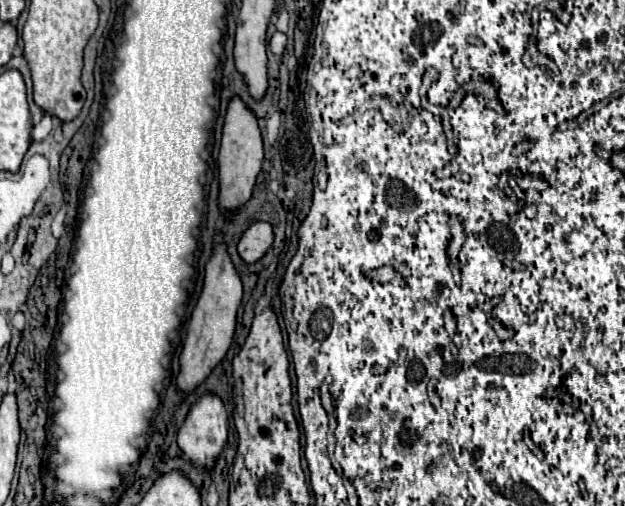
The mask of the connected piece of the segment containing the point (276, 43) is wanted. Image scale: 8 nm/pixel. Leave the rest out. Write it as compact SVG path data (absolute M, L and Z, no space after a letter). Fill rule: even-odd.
M276 31L276 33L272 35L272 39L270 39L270 51L272 51L276 57L280 57L280 55L284 53L284 47L286 47L286 35L280 33L280 31Z

